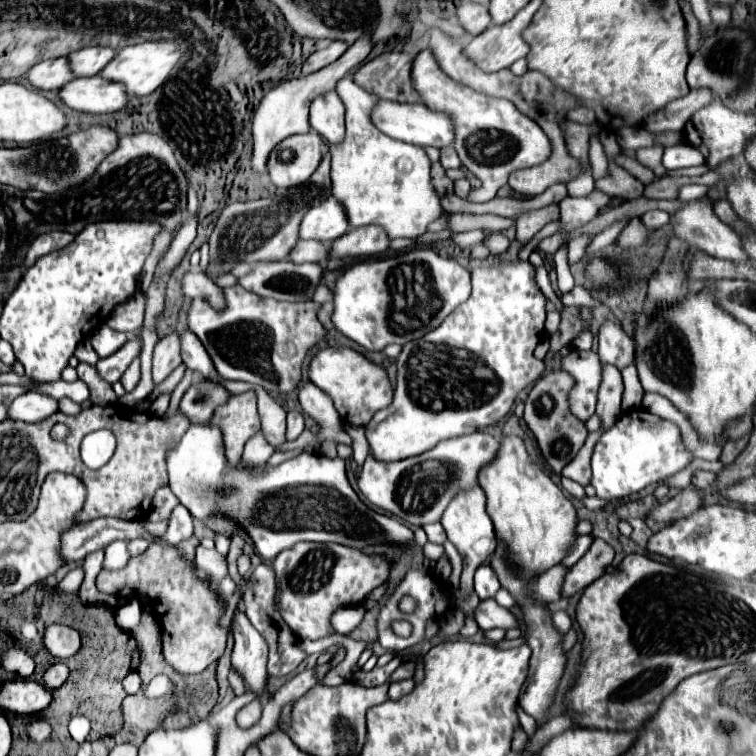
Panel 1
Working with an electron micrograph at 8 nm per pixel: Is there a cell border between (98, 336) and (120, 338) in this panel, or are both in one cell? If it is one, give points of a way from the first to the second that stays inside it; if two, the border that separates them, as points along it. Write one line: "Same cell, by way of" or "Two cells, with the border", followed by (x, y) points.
Same cell, by way of (110, 341)

